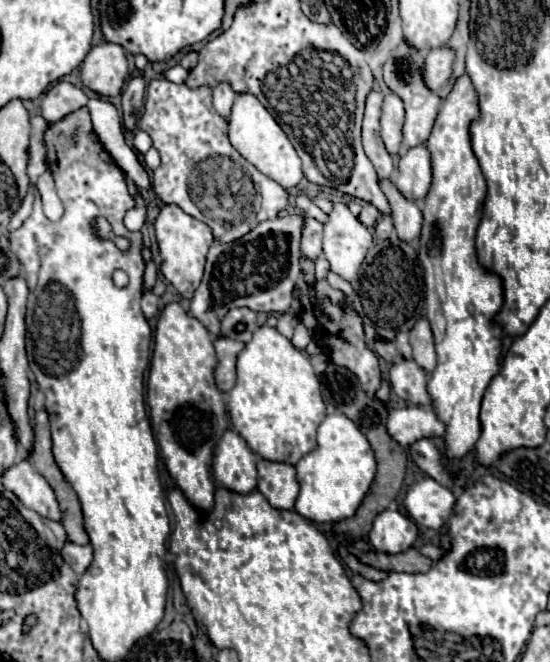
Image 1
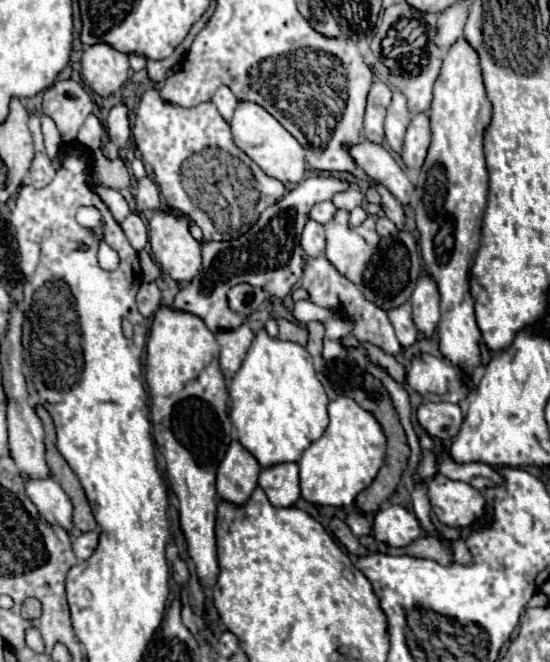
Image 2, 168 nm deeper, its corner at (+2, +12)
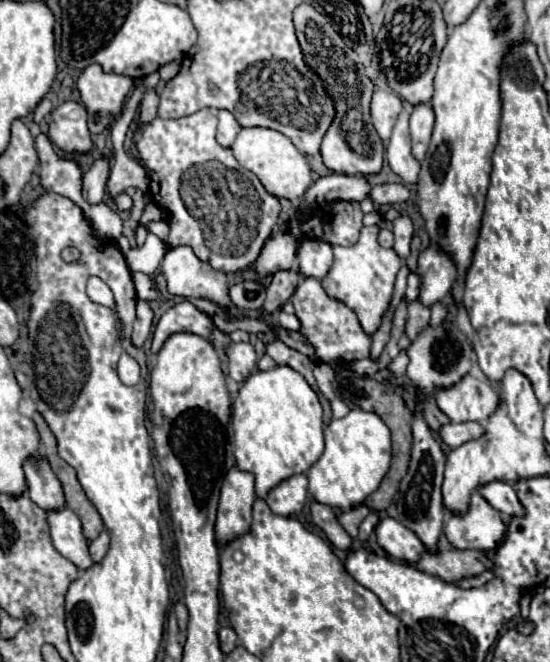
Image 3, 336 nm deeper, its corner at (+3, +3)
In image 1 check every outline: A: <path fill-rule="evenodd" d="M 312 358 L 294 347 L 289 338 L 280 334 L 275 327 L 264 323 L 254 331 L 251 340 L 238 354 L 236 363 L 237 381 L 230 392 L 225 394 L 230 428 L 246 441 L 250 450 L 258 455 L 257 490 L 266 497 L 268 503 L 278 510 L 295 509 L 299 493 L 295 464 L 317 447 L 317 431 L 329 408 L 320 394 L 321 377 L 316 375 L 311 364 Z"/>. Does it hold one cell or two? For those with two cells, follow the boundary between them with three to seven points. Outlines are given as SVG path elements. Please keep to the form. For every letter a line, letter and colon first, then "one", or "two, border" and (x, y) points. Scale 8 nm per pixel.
A: two, border (259, 459), (263, 457), (267, 460), (276, 460), (294, 466)

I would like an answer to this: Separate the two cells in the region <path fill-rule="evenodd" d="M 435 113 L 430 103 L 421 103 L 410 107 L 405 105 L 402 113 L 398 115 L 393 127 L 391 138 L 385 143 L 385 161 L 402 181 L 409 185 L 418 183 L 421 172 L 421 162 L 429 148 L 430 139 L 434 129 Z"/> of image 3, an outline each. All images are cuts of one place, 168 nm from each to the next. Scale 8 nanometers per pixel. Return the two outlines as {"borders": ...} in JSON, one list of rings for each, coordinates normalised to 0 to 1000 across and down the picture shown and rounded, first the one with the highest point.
{"borders":[[[[782,156],[753,159],[747,166],[745,205],[749,210],[749,228],[758,242],[767,242],[780,224],[789,195],[791,171]]],[[[736,159],[724,174],[715,192],[711,208],[700,216],[700,243],[731,273],[744,279],[760,276],[765,260],[765,245],[753,237],[749,210],[745,205],[747,162]]]]}

